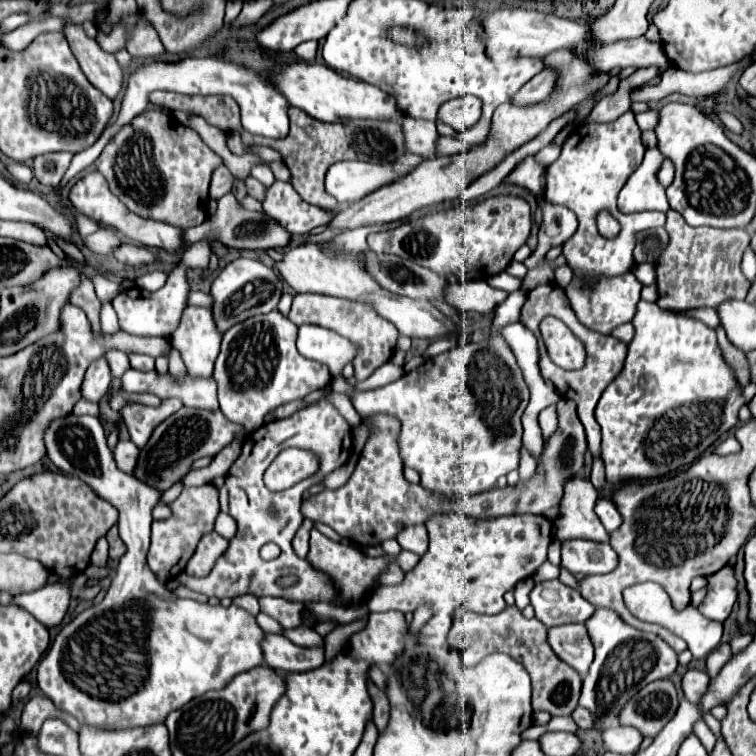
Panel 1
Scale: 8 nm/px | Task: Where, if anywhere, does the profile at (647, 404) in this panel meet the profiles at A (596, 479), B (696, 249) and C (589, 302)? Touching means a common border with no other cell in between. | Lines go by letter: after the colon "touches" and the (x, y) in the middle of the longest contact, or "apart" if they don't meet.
A: touches (605, 469)
B: touches (664, 309)
C: touches (635, 311)

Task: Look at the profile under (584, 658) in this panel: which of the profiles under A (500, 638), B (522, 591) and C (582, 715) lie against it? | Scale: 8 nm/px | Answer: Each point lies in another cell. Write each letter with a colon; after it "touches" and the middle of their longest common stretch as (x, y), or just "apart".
A: touches (559, 657)
B: apart
C: apart

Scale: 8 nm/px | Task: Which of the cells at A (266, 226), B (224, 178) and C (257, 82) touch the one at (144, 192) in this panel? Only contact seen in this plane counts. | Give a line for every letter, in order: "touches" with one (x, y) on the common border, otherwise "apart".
A: touches (196, 224)
B: touches (211, 177)
C: touches (127, 124)

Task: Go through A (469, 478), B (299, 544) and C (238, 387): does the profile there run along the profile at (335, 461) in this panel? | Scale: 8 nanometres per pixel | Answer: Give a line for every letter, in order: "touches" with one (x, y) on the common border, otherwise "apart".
A: touches (351, 435)
B: touches (291, 541)
C: touches (256, 428)

